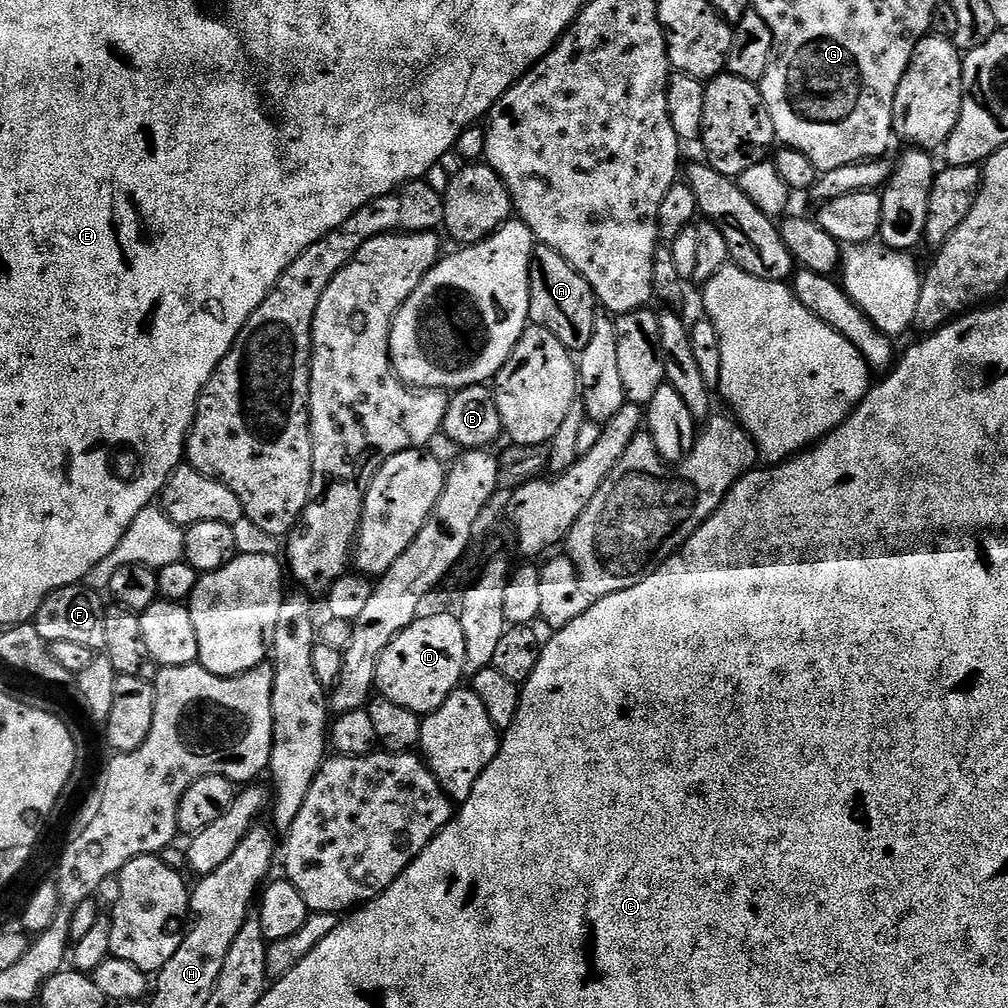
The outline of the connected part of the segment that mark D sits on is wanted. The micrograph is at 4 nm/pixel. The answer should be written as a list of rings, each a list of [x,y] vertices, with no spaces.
[[[440,612],[437,616],[421,615],[416,621],[404,628],[386,646],[386,650],[376,661],[376,683],[379,695],[385,700],[394,702],[406,710],[417,714],[427,714],[438,710],[442,702],[450,698],[450,694],[461,687],[463,676],[466,676],[468,654],[466,650],[466,634],[462,628],[459,615]]]

